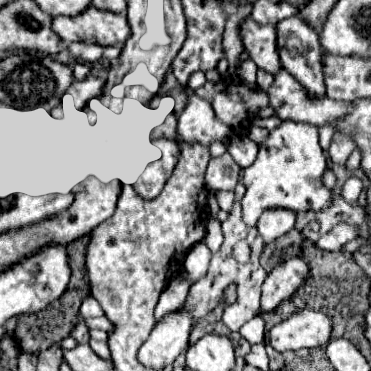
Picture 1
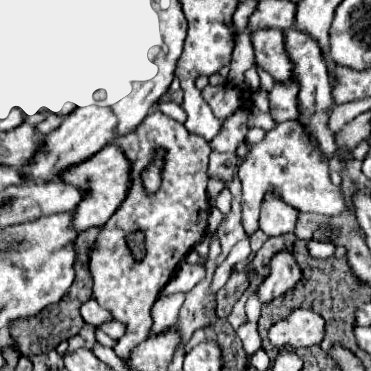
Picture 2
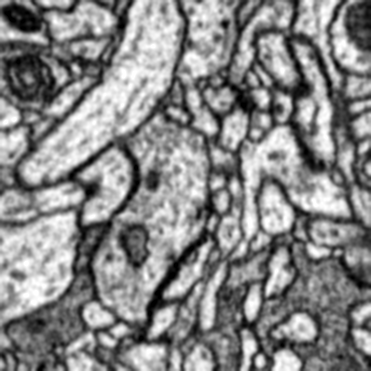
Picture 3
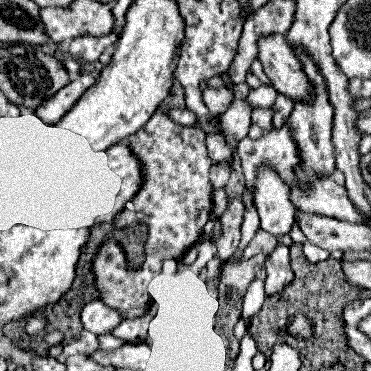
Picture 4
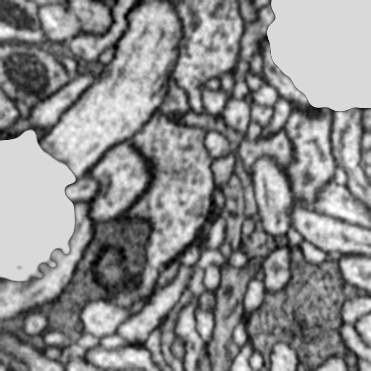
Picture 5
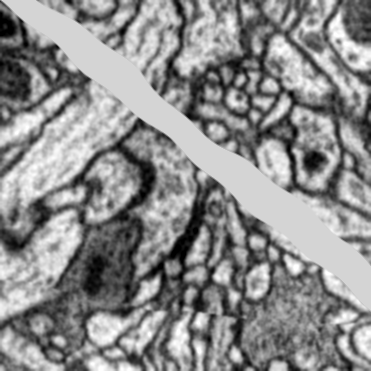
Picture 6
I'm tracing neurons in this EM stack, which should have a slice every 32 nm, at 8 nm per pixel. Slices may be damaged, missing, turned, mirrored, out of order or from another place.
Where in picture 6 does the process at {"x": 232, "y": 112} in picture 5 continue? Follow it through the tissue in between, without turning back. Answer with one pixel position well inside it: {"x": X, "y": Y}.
{"x": 238, "y": 100}

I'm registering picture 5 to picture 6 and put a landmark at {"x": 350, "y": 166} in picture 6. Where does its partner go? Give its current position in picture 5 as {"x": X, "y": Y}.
{"x": 343, "y": 183}

